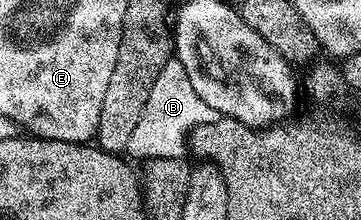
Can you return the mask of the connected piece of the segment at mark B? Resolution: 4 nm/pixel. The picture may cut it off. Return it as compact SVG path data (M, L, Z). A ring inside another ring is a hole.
M169 60L160 70L160 75L154 80L154 88L150 88L150 96L146 100L146 108L142 108L142 116L138 116L138 124L130 135L126 147L129 159L144 158L184 158L186 150L176 146L180 141L191 135L192 129L202 124L216 122L222 115L198 92L194 92L194 84L190 84L190 76L186 76L186 68L178 60ZM132 157L132 158L131 158Z

